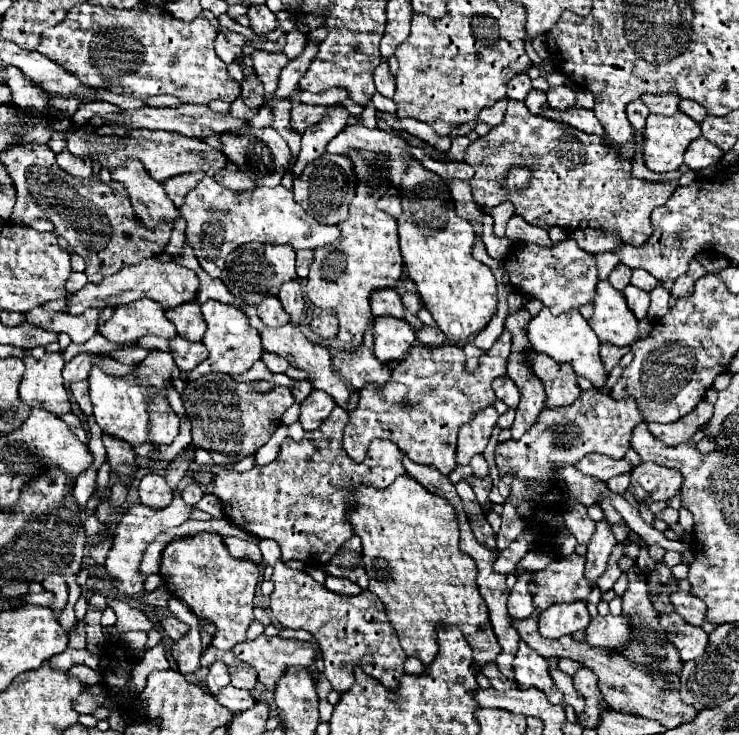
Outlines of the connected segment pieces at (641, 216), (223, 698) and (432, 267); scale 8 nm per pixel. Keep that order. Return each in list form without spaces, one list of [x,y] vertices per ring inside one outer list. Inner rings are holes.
[[[513,99],[509,101],[503,123],[485,137],[473,141],[465,161],[475,169],[471,189],[479,205],[495,207],[511,199],[515,213],[541,229],[557,225],[573,231],[579,221],[595,219],[607,233],[619,233],[623,243],[633,247],[643,245],[651,237],[651,211],[657,205],[663,205],[679,187],[677,181],[647,185],[645,181],[635,179],[631,175],[631,159],[621,159],[619,151],[613,151],[613,145],[609,145],[605,137],[589,135],[565,123],[531,115],[523,101]],[[519,163],[531,169],[531,179],[521,191],[529,201],[519,201],[517,191],[499,189],[509,169]]]
[[[225,685],[221,691],[211,693],[211,695],[217,699],[219,705],[225,705],[231,713],[239,713],[239,711],[245,711],[255,705],[255,699],[249,691],[237,689],[233,685]]]
[[[369,151],[359,153],[367,157],[367,161],[373,157],[385,161],[389,165],[389,175],[393,177],[393,187],[401,189],[403,213],[397,219],[401,255],[405,273],[415,283],[423,307],[433,315],[447,339],[467,339],[479,333],[497,313],[495,277],[487,265],[473,259],[471,247],[475,231],[469,221],[455,215],[445,181],[423,169],[421,163],[407,153],[401,159]]]

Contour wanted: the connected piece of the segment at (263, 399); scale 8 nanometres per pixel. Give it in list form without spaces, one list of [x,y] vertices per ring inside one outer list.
[[[209,373],[185,383],[183,405],[193,425],[195,447],[245,459],[263,447],[275,433],[281,425],[281,415],[293,405],[293,395],[287,387],[275,387],[269,393],[255,393],[251,383],[237,383],[225,373]]]

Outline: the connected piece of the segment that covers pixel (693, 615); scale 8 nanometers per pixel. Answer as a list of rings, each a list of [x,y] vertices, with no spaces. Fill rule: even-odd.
[[[675,593],[673,599],[671,599],[675,611],[691,625],[695,627],[701,627],[703,621],[705,621],[705,613],[707,613],[707,605],[695,597],[695,595],[689,595],[689,593]]]

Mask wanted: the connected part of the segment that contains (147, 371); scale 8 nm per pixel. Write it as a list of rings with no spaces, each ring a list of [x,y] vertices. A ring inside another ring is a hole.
[[[153,349],[145,361],[135,365],[135,375],[117,379],[105,375],[97,365],[91,369],[89,375],[89,389],[91,389],[91,403],[93,403],[93,415],[105,435],[111,435],[115,439],[127,441],[131,445],[141,445],[147,441],[147,423],[149,423],[149,389],[161,389],[165,393],[165,383],[171,381],[171,369],[175,367],[175,361],[171,353]]]

